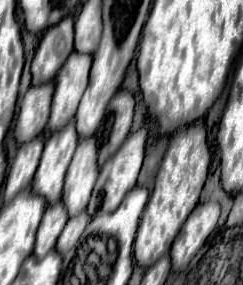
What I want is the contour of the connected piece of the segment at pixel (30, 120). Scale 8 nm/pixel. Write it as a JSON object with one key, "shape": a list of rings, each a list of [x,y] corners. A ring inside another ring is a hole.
{"shape":[[[48,80],[48,84],[38,84],[30,86],[28,92],[24,94],[16,118],[16,142],[24,144],[32,140],[34,136],[42,134],[48,116],[50,116],[50,102],[54,94],[54,82]]]}

